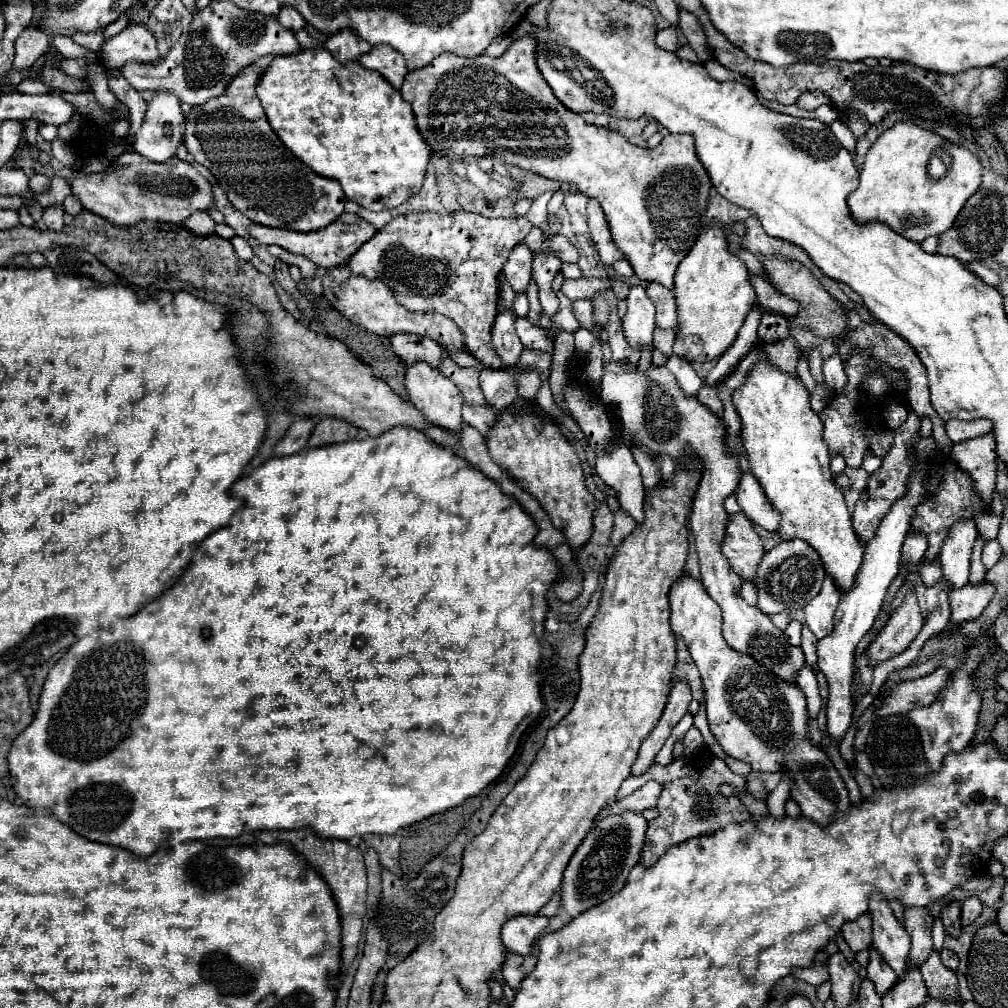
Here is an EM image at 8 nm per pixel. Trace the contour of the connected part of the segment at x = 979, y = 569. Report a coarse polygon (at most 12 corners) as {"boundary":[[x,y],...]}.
{"boundary":[[979,536],[973,546],[971,558],[971,584],[981,584],[985,568],[981,552],[985,540]]}

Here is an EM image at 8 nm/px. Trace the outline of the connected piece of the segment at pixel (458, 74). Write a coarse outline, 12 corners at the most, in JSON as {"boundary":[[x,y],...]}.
{"boundary":[[535,38],[405,76],[425,140],[599,200],[641,280],[705,226],[693,136],[639,148],[551,92]]}

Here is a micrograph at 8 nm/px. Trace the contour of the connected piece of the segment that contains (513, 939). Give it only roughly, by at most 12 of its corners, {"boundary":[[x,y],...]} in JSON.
{"boundary":[[515,916],[501,930],[509,952],[529,956],[549,924],[545,916]]}

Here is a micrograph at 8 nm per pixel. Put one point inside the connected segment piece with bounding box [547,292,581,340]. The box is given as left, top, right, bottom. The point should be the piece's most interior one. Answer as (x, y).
(564, 321)

